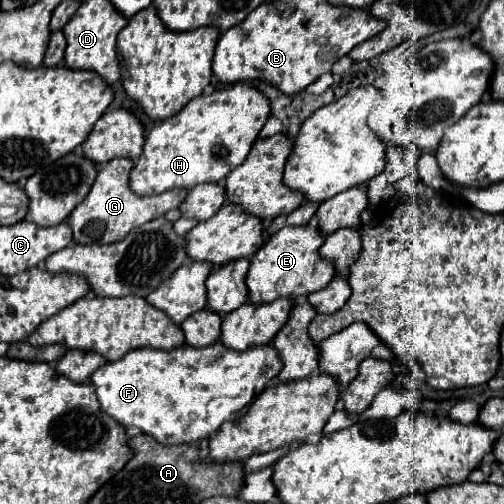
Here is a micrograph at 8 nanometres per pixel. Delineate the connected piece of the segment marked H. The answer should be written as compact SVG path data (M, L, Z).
M235 83L211 95L191 99L179 113L149 131L143 155L131 171L131 191L137 195L157 195L173 187L191 189L199 183L223 181L231 169L245 161L269 115L269 99L249 83Z

